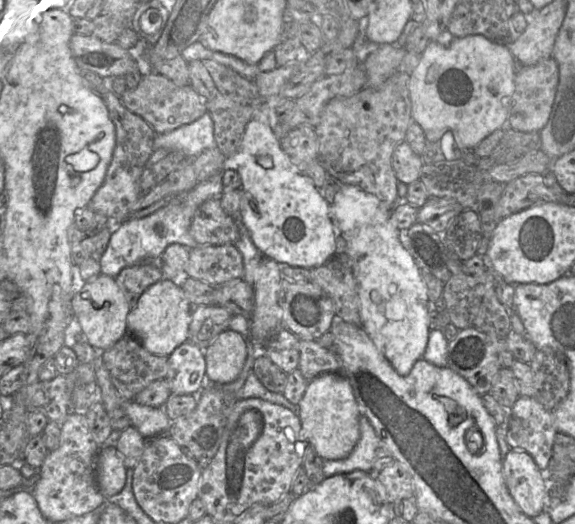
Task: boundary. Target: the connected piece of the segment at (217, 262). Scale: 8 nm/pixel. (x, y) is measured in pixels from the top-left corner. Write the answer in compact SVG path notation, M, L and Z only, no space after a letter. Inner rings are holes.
M235 244L197 245L190 249L189 258L184 268L187 276L205 281L211 285L219 285L243 276L242 255Z

